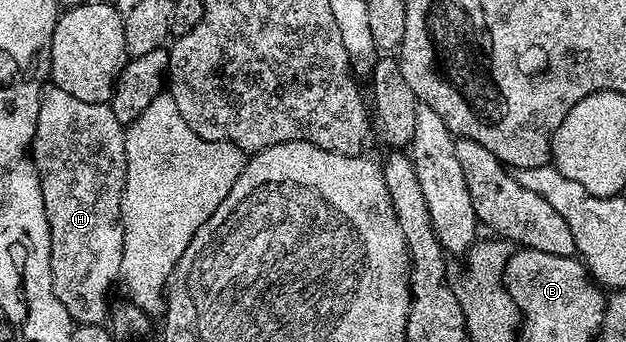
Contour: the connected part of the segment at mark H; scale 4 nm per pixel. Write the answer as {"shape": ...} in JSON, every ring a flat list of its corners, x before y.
{"shape":[[48,84,39,101,30,156,39,173,45,216,49,220,53,292,57,300,61,300,65,312,69,312,72,323,85,326,102,323,109,314,107,293,111,285,116,285,123,251,121,204,127,179,124,123,113,116,110,105,85,104,85,100,77,100,77,96,69,96,69,92,61,92,61,88]]}

